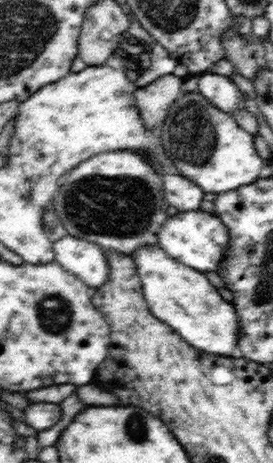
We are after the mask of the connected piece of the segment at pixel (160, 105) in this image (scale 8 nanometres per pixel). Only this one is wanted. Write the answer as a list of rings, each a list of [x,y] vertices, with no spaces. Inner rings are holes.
[[[169,74],[156,81],[154,86],[149,85],[137,94],[137,106],[141,109],[142,121],[151,130],[160,131],[169,107],[181,95],[181,81],[177,76]]]

